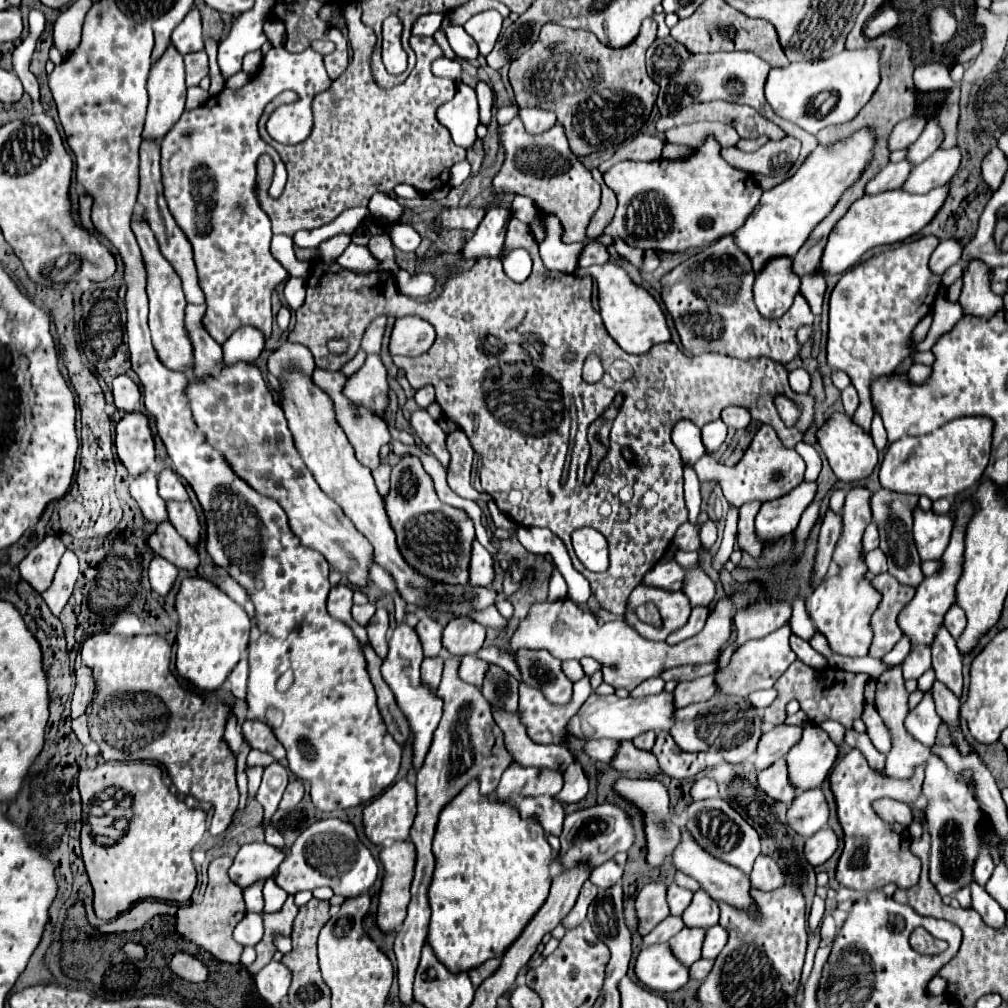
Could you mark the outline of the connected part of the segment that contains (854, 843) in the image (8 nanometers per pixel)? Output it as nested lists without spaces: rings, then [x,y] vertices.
[[[851,749],[831,771],[829,775],[831,791],[837,805],[837,819],[843,829],[843,851],[837,863],[835,879],[855,891],[875,891],[883,889],[887,883],[895,883],[899,889],[909,889],[919,881],[921,863],[915,855],[909,851],[911,835],[907,827],[899,823],[885,823],[881,821],[875,811],[871,809],[871,803],[881,797],[899,799],[907,805],[913,805],[921,793],[923,783],[923,767],[913,775],[913,779],[901,781],[891,777],[879,777],[879,773],[871,771],[867,761],[863,759],[863,753],[859,749]]]

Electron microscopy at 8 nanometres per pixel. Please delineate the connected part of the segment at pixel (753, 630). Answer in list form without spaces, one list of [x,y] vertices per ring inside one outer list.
[[[779,599],[779,603],[763,603],[763,607],[751,607],[751,611],[741,611],[735,617],[737,647],[751,639],[763,639],[765,635],[787,623],[789,617],[791,605],[785,603],[785,599]]]

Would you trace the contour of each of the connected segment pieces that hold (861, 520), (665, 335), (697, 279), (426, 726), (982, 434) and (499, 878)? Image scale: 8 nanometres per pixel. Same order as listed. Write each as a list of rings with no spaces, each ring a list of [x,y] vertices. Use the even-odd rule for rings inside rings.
[[[851,487],[845,497],[845,505],[841,509],[843,515],[843,533],[833,551],[833,559],[839,565],[839,573],[833,577],[825,577],[823,583],[805,599],[805,607],[817,631],[821,631],[833,653],[847,657],[863,657],[867,655],[867,647],[871,645],[871,627],[869,617],[879,603],[879,593],[863,579],[867,571],[861,557],[861,535],[865,527],[871,523],[871,507],[869,507],[869,489],[867,487]]]
[[[590,241],[587,245],[593,246],[592,248],[596,250],[583,251],[583,255],[579,257],[579,267],[593,265],[599,271],[599,275],[595,279],[597,287],[599,287],[599,315],[603,319],[605,329],[615,339],[615,343],[627,353],[647,353],[651,345],[669,341],[671,333],[665,323],[665,313],[661,311],[659,303],[649,295],[649,291],[643,289],[641,285],[633,283],[633,279],[627,275],[627,271],[623,267],[606,263],[609,260],[606,247],[595,241]]]
[[[721,237],[705,251],[667,273],[661,279],[661,297],[675,321],[683,347],[693,355],[719,353],[743,361],[769,357],[777,363],[789,363],[799,353],[795,333],[801,325],[813,323],[813,313],[803,295],[797,295],[783,317],[761,317],[753,303],[753,281],[755,273],[751,261],[735,247],[731,237]]]
[[[405,623],[397,625],[395,631],[391,633],[391,639],[389,639],[389,653],[381,665],[381,675],[383,675],[385,683],[389,685],[389,689],[393,691],[395,699],[399,699],[397,705],[409,721],[415,771],[419,771],[419,767],[423,765],[423,759],[425,759],[429,745],[431,745],[433,731],[437,729],[439,719],[443,715],[443,699],[437,695],[437,689],[427,687],[421,679],[421,673],[419,673],[421,661],[423,661],[423,651],[421,651],[421,643],[419,643],[419,637],[415,635],[413,627],[405,625]]]
[[[961,417],[923,437],[901,437],[889,445],[879,467],[879,483],[885,489],[925,495],[931,501],[957,497],[981,481],[991,453],[991,419]]]
[[[471,779],[441,811],[439,815],[439,823],[437,823],[437,831],[435,831],[435,839],[433,839],[433,851],[435,851],[435,859],[437,859],[437,867],[433,873],[433,883],[429,887],[429,903],[431,903],[431,923],[429,923],[429,941],[433,945],[433,951],[437,955],[437,959],[441,963],[447,965],[449,971],[467,971],[471,967],[481,965],[483,961],[487,961],[489,957],[497,957],[503,955],[503,951],[511,945],[513,939],[517,939],[519,931],[523,931],[523,927],[527,925],[527,919],[531,919],[531,915],[535,913],[535,909],[539,909],[543,905],[543,899],[547,899],[549,895],[549,885],[551,885],[551,873],[549,873],[549,865],[553,861],[553,853],[551,853],[551,845],[545,839],[543,827],[539,827],[535,817],[523,819],[519,815],[519,811],[501,799],[491,799],[489,795],[481,795],[479,793],[479,781]]]

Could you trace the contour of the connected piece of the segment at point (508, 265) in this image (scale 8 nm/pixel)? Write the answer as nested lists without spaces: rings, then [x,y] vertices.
[[[515,249],[511,253],[505,255],[505,261],[503,261],[503,269],[507,273],[507,277],[511,281],[525,281],[531,273],[531,257],[527,255],[527,251],[523,249]]]

